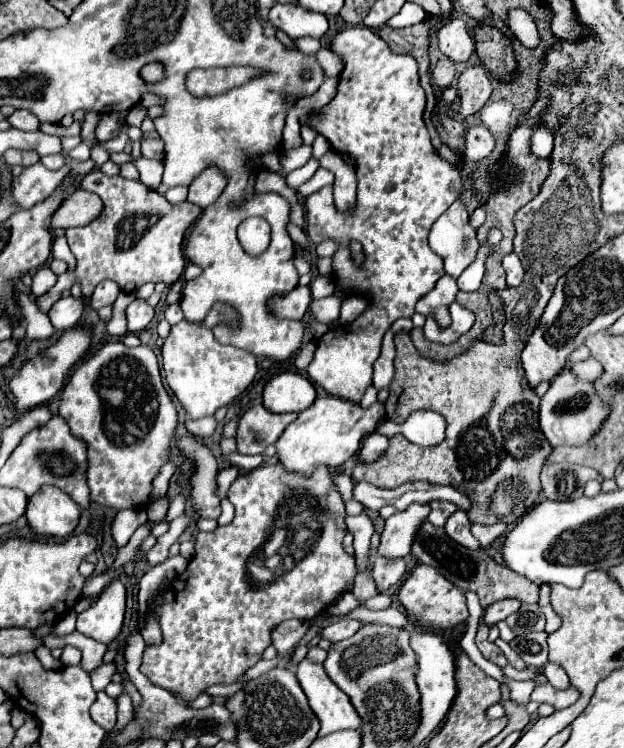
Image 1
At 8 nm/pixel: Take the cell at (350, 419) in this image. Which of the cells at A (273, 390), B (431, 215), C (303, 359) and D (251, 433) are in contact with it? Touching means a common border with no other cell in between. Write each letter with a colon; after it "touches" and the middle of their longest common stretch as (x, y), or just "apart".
A: touches (308, 407)
B: touches (343, 398)
C: apart
D: touches (285, 429)

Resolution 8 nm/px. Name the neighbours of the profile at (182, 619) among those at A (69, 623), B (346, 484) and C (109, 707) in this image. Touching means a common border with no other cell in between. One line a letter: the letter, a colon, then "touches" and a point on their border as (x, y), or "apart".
A: apart
B: touches (337, 487)
C: apart

